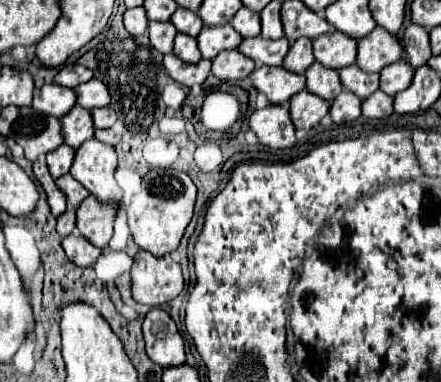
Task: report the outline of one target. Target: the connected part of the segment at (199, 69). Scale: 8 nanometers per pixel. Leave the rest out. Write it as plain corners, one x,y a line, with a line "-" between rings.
165,55
163,59
163,65
165,65
165,71
169,73
169,77
185,87
193,87
193,85
203,85
209,71
211,71
211,61
205,61
201,59
199,63
191,65
191,63
185,63
181,61
179,57
175,55

